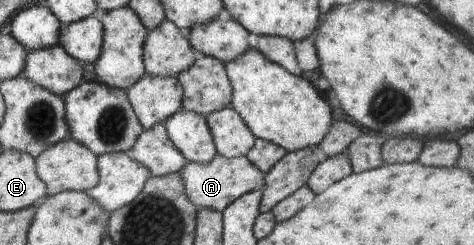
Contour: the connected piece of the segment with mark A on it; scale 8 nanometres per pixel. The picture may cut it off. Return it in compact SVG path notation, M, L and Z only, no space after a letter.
M216 155L210 164L187 162L178 173L182 176L185 192L192 204L197 208L212 208L218 212L222 212L228 204L232 204L234 200L238 200L248 192L254 190L262 192L266 175L260 172L246 156L228 158L222 155Z

